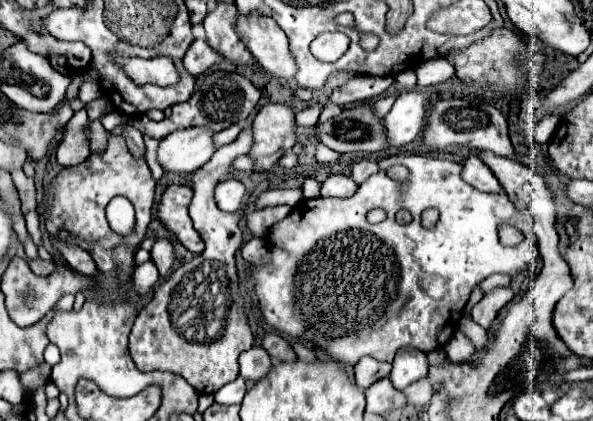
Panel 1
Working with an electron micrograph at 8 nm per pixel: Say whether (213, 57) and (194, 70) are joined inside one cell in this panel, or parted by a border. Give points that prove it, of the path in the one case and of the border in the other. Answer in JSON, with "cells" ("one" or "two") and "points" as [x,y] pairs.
{"cells":"one","points":[[203,64]]}

